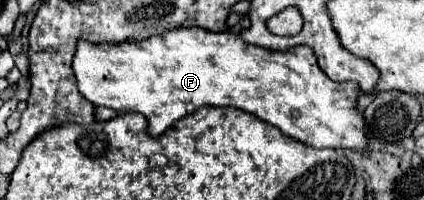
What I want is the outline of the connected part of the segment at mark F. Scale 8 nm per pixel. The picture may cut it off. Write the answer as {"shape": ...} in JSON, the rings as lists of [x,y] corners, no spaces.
{"shape":[[[177,28],[147,40],[121,42],[121,46],[95,46],[79,42],[73,58],[73,72],[79,92],[95,106],[107,106],[117,112],[139,112],[149,122],[149,134],[161,136],[175,120],[193,114],[201,106],[241,108],[263,122],[277,126],[285,136],[313,148],[343,148],[359,154],[369,152],[369,134],[363,114],[357,110],[361,90],[357,82],[331,82],[315,62],[309,46],[291,50],[269,50],[245,44],[233,32],[209,32],[203,28]]]}

